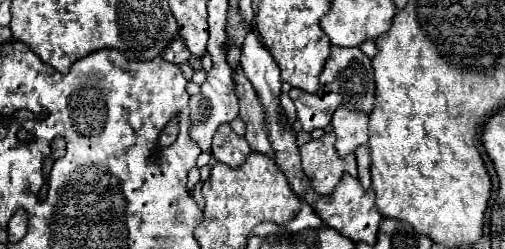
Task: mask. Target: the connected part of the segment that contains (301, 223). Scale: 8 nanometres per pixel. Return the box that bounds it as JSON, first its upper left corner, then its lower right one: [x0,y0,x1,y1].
[284,199,324,233]

